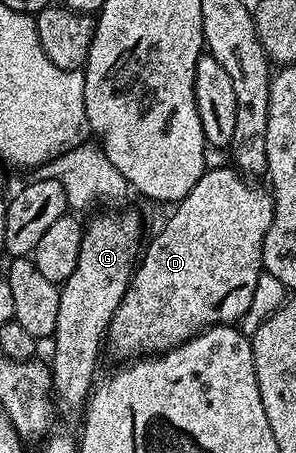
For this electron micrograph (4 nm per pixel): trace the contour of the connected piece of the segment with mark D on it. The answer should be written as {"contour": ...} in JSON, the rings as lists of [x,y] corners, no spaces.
{"contour":[[[211,167],[209,170],[203,172],[200,182],[196,182],[196,186],[192,186],[192,190],[188,190],[188,194],[183,200],[177,201],[176,207],[173,209],[175,212],[167,218],[166,225],[151,240],[149,237],[148,243],[145,245],[144,251],[137,261],[134,274],[130,278],[128,290],[124,294],[124,298],[120,302],[116,314],[112,318],[108,333],[109,351],[111,348],[116,355],[126,356],[122,358],[161,354],[172,350],[184,343],[185,340],[190,340],[191,337],[198,335],[198,333],[206,328],[214,327],[216,324],[237,325],[241,321],[242,315],[252,306],[252,298],[256,294],[258,279],[264,270],[262,266],[264,238],[268,234],[268,226],[272,226],[272,222],[274,221],[274,197],[265,187],[262,187],[263,189],[257,188],[254,185],[257,183],[249,182],[244,176],[235,171],[233,167],[213,168]]]}

